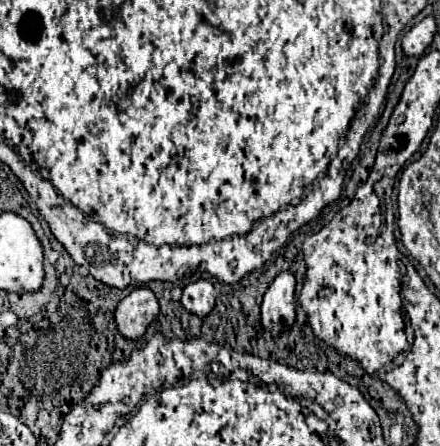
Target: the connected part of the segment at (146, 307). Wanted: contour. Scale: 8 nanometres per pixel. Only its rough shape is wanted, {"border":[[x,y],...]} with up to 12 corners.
{"border":[[151,289],[127,295],[115,311],[125,339],[139,341],[159,315]]}

